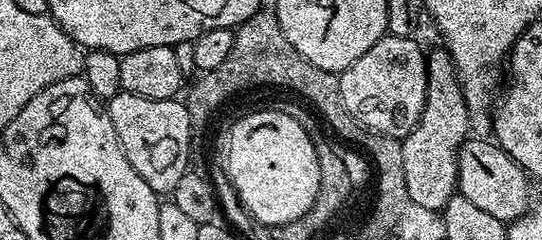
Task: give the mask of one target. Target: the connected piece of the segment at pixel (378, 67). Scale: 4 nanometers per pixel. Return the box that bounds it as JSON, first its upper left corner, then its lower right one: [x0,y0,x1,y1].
[340,33,428,140]

